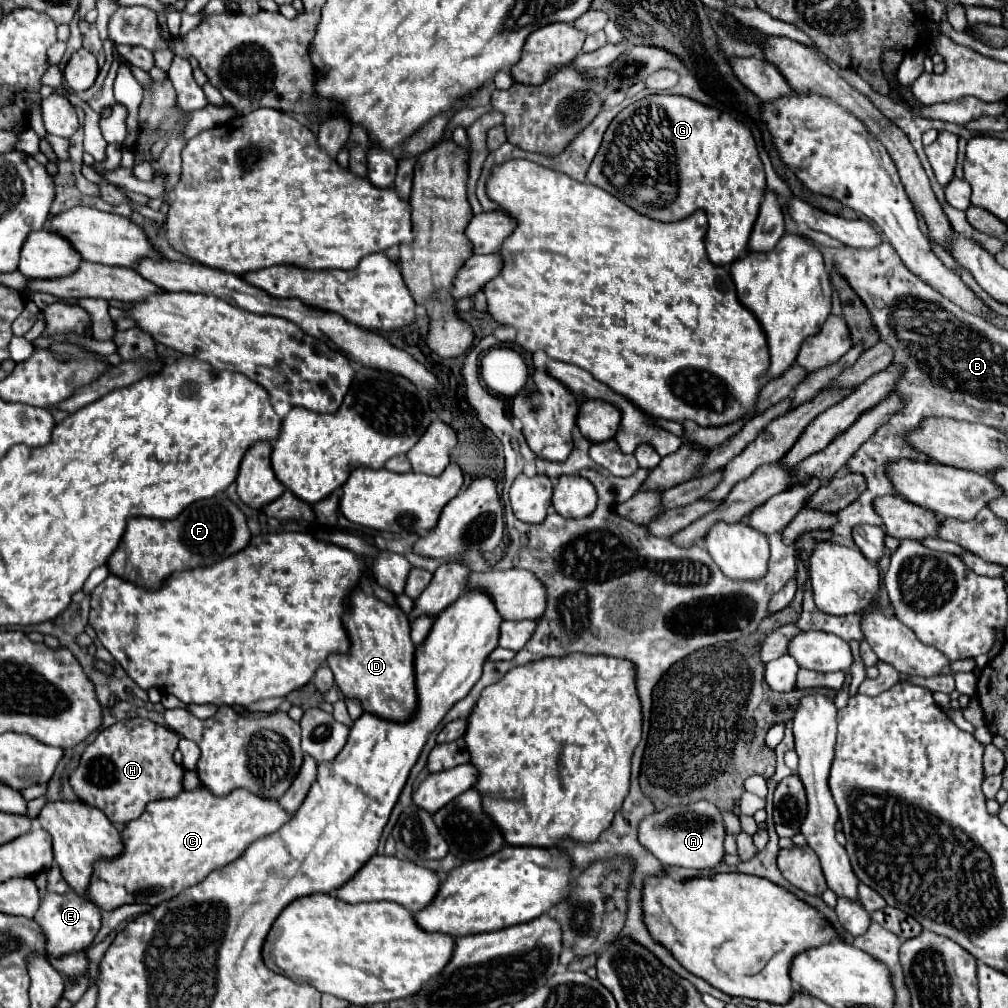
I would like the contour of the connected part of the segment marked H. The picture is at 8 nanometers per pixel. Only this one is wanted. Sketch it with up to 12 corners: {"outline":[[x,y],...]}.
{"outline":[[141,717],[101,729],[71,787],[113,823],[183,791],[179,735]]}

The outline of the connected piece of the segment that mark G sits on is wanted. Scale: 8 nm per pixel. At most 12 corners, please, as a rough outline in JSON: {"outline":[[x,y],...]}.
{"outline":[[685,95],[611,121],[589,171],[651,219],[703,209],[745,255],[765,193],[751,129]]}

